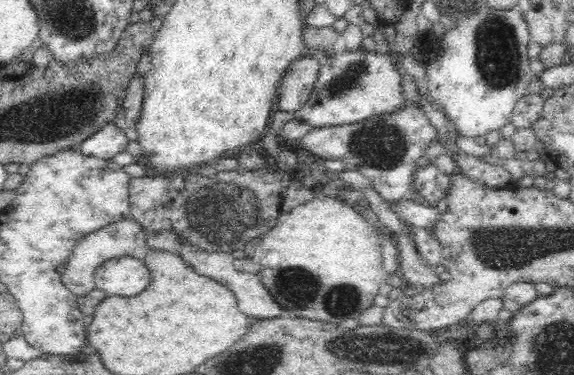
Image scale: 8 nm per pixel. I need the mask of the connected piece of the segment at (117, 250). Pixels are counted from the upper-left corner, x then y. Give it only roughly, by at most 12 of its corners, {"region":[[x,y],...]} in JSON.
{"region":[[134,218],[78,241],[63,285],[74,295],[94,286],[94,271],[113,258],[144,260],[149,233]]}

